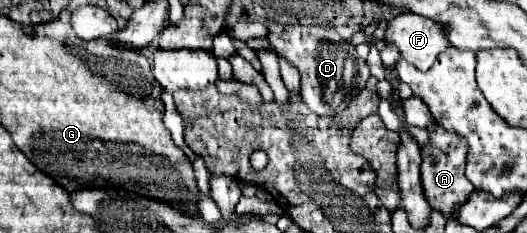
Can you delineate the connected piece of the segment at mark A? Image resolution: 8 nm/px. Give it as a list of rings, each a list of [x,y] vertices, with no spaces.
[[[433,123],[429,127],[429,143],[421,149],[421,183],[425,197],[433,209],[441,209],[447,217],[453,211],[455,203],[467,201],[467,197],[473,193],[471,181],[465,177],[465,165],[467,165],[467,143],[455,137],[455,133],[445,131],[441,125]]]

